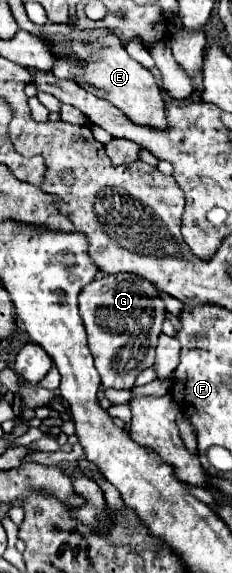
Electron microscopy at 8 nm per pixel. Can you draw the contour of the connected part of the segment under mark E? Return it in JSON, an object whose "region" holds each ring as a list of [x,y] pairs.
{"region":[[[106,36],[100,40],[92,40],[92,42],[80,42],[84,52],[82,52],[82,64],[66,64],[66,60],[60,60],[60,64],[56,64],[56,68],[52,68],[52,74],[60,76],[60,78],[76,78],[76,82],[84,82],[84,84],[92,84],[96,88],[102,90],[102,98],[110,100],[116,108],[120,108],[134,124],[146,124],[150,128],[158,128],[158,130],[166,130],[168,128],[168,118],[166,118],[166,102],[162,98],[162,90],[156,84],[154,74],[144,68],[142,64],[138,64],[136,60],[132,60],[124,46],[120,44],[120,40],[116,36]]]}

